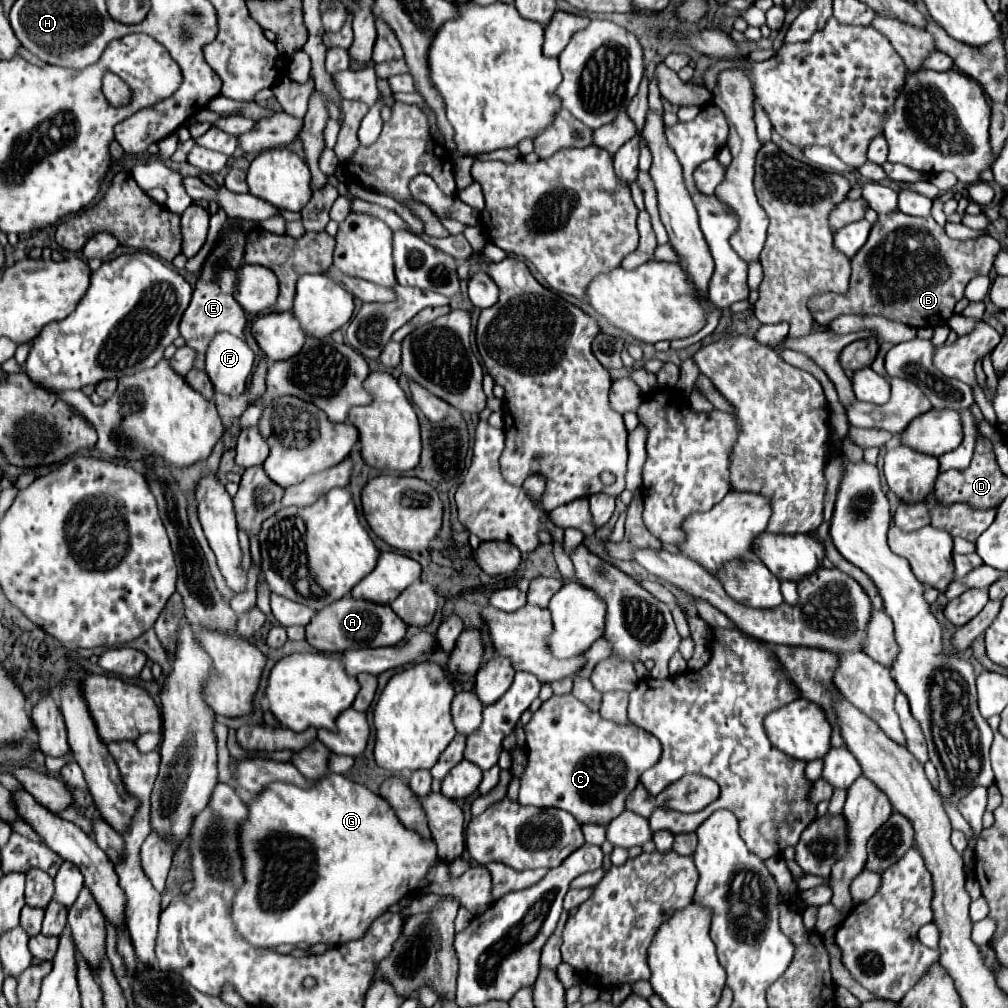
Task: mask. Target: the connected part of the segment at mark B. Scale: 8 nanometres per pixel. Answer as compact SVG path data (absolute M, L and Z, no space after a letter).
M894 211L890 215L880 215L878 223L874 223L868 243L852 257L852 277L850 289L846 293L824 293L812 295L808 299L808 309L820 325L828 327L832 319L844 313L858 315L882 315L890 321L898 321L912 327L938 327L948 323L954 313L954 305L964 297L964 287L970 279L978 275L988 275L994 259L1000 251L1000 243L994 237L982 235L978 239L954 241L946 235L944 227L940 227L932 217L910 217L902 211Z

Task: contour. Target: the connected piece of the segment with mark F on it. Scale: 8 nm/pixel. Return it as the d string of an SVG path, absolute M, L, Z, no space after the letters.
M218 333L206 351L206 373L214 389L226 395L240 395L254 365L254 351L232 333Z

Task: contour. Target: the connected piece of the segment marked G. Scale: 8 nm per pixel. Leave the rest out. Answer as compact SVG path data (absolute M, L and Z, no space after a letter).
M336 773L312 783L310 789L272 783L248 809L248 819L240 827L246 883L234 899L232 919L240 935L256 947L278 947L280 943L342 945L362 939L374 919L418 891L428 871L440 861L432 837L424 839L406 829L380 795Z

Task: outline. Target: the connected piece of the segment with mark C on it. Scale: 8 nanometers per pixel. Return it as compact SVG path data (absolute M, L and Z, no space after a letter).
M572 695L552 697L540 705L540 709L532 715L528 725L524 725L526 747L528 747L528 767L520 779L520 805L534 807L558 807L576 817L578 823L596 823L608 825L614 817L618 817L624 809L624 801L630 791L640 781L640 775L658 761L662 753L658 739L654 739L648 731L642 731L634 723L618 725L614 721L606 721L600 713L590 711L584 703L574 699Z

